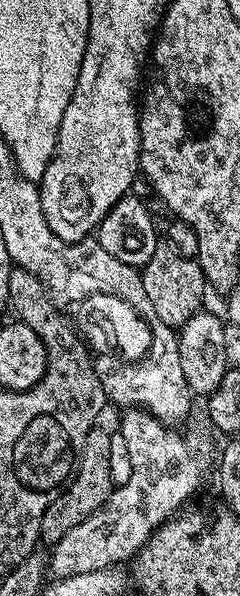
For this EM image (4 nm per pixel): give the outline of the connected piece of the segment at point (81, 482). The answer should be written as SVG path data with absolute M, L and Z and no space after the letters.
M102 425L92 427L91 432L85 437L67 486L44 509L41 521L38 523L39 534L44 544L47 542L47 545L53 545L61 537L65 537L65 533L69 533L69 529L73 529L73 525L81 525L81 521L85 521L97 509L101 509L101 505L105 505L105 501L113 490L109 477L109 441L111 437L112 432L106 431Z

